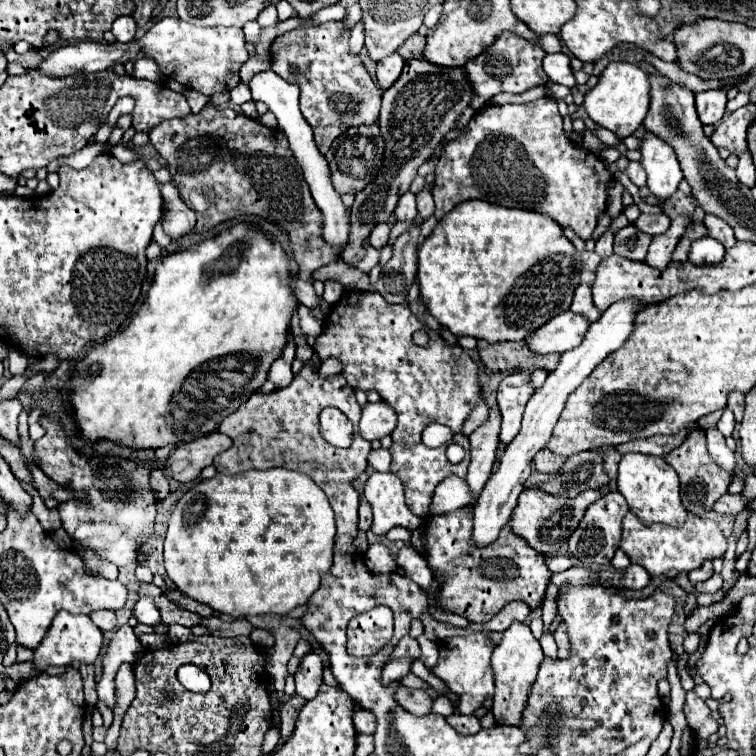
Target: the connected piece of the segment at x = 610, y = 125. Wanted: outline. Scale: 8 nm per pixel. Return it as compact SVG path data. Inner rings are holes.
M612 62L602 72L598 84L584 96L582 108L590 120L596 124L608 128L618 138L626 138L636 132L638 126L642 126L644 116L648 112L648 74L634 64L624 62Z

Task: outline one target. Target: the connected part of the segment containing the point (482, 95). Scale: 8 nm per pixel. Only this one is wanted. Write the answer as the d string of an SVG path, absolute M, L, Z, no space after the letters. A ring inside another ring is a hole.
M502 32L490 48L486 48L482 54L476 58L468 60L464 66L464 74L468 76L468 82L472 84L472 108L478 110L484 106L492 96L500 92L510 92L510 94L522 94L530 88L544 86L548 82L548 76L542 68L546 52L540 44L532 44L530 40L514 34L514 32Z

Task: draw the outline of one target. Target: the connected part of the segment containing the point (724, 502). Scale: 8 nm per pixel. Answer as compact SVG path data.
M724 494L720 500L716 500L714 504L714 512L718 514L738 514L746 508L746 502L740 494Z

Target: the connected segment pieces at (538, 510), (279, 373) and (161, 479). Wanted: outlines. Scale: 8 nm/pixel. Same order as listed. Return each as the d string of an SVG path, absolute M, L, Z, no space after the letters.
M602 486L598 490L584 490L578 498L570 500L570 498L552 498L546 492L526 488L518 498L518 506L514 508L510 528L516 536L524 538L536 552L544 556L556 554L560 546L568 540L568 536L578 528L578 522L584 518L584 512L588 510L588 506L600 500L602 496L606 496L608 492L610 492L610 486Z
M292 328L288 330L288 342L280 354L280 358L276 358L268 370L268 380L272 380L276 384L276 388L284 388L288 382L292 382L294 374L292 374L292 360L294 360L294 338L292 338Z
M154 468L152 474L150 474L150 486L152 486L152 492L154 492L156 500L164 500L164 498L170 494L168 480L166 480L164 472L158 470L158 468Z

